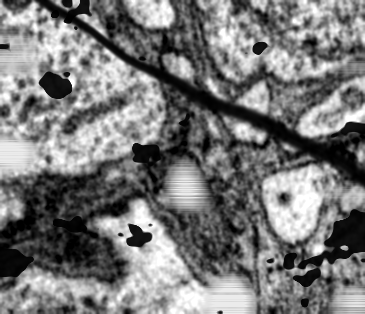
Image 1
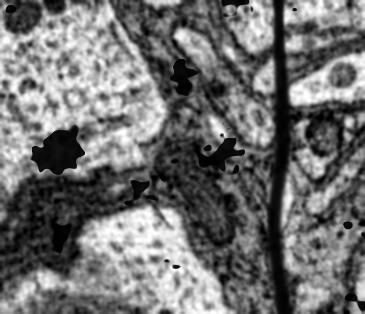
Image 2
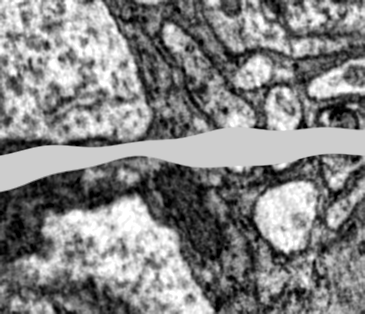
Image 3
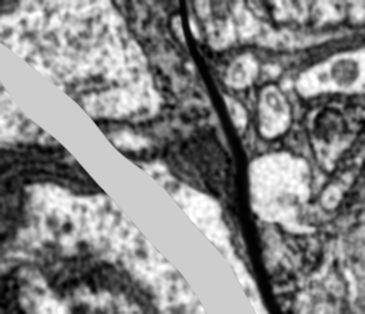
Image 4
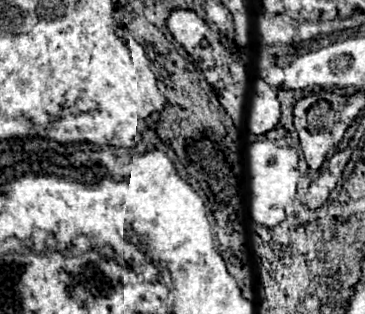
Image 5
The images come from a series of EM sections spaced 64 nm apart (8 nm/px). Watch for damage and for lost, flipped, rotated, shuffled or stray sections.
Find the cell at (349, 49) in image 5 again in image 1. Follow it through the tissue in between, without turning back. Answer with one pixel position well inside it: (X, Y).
(364, 103)

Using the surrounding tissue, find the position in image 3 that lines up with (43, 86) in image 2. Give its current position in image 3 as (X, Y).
(29, 57)

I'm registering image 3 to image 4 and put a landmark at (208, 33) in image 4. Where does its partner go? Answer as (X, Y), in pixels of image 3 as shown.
(217, 32)

